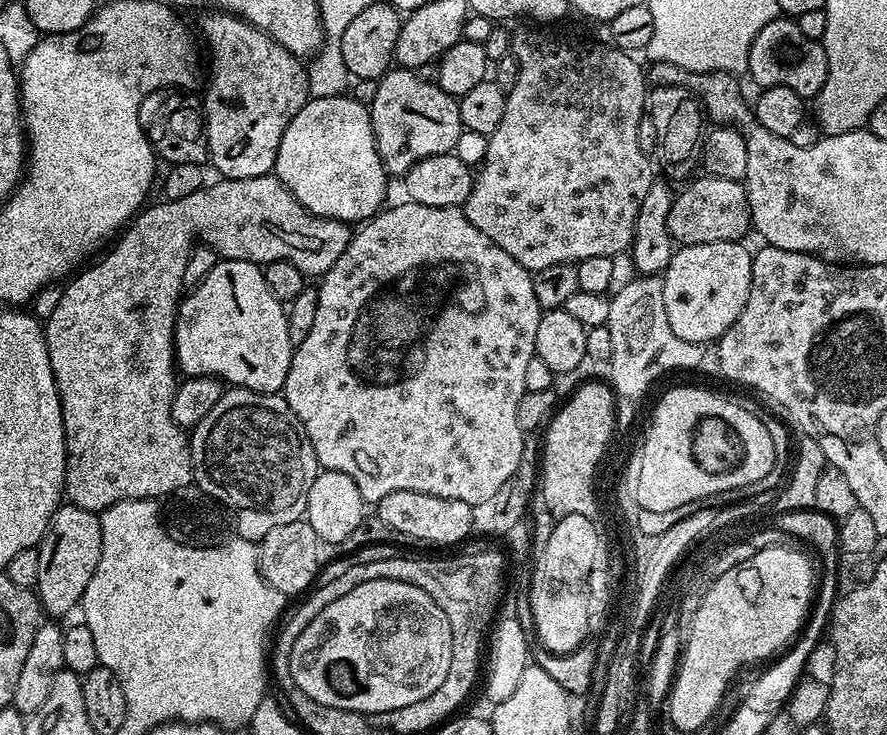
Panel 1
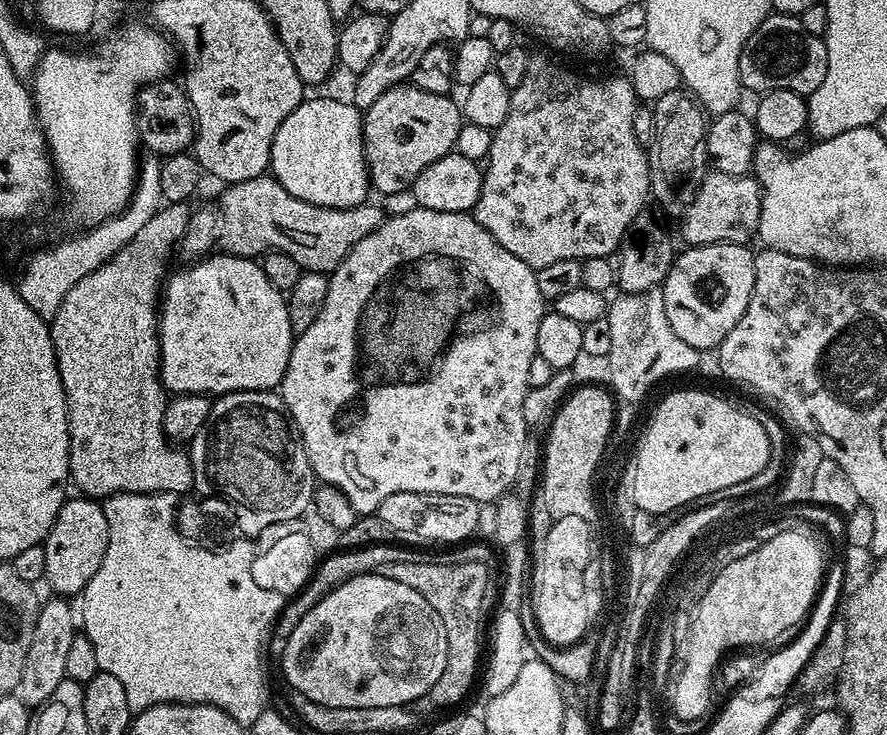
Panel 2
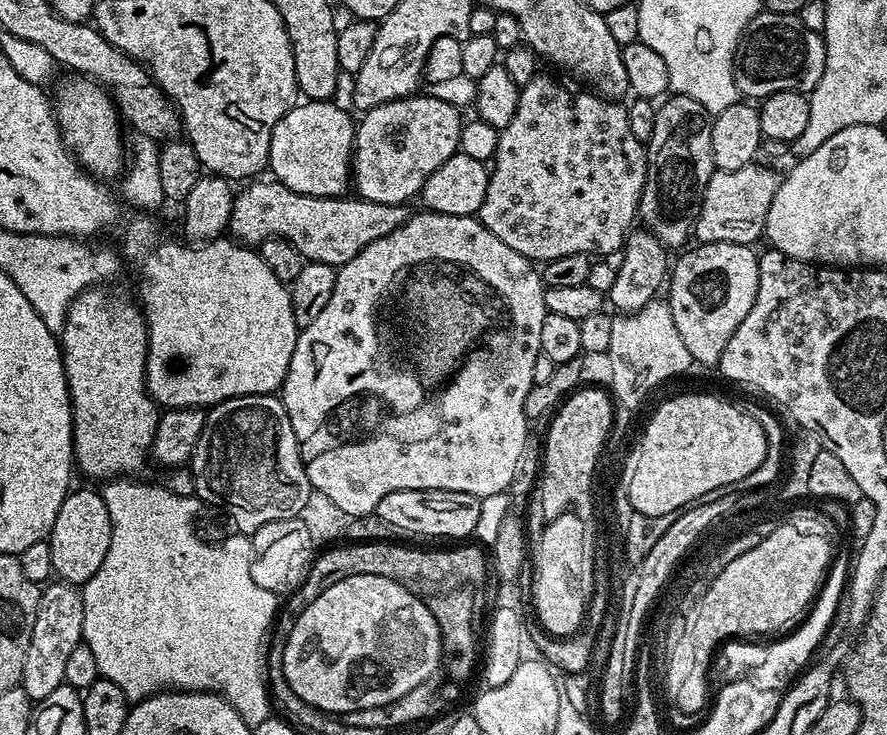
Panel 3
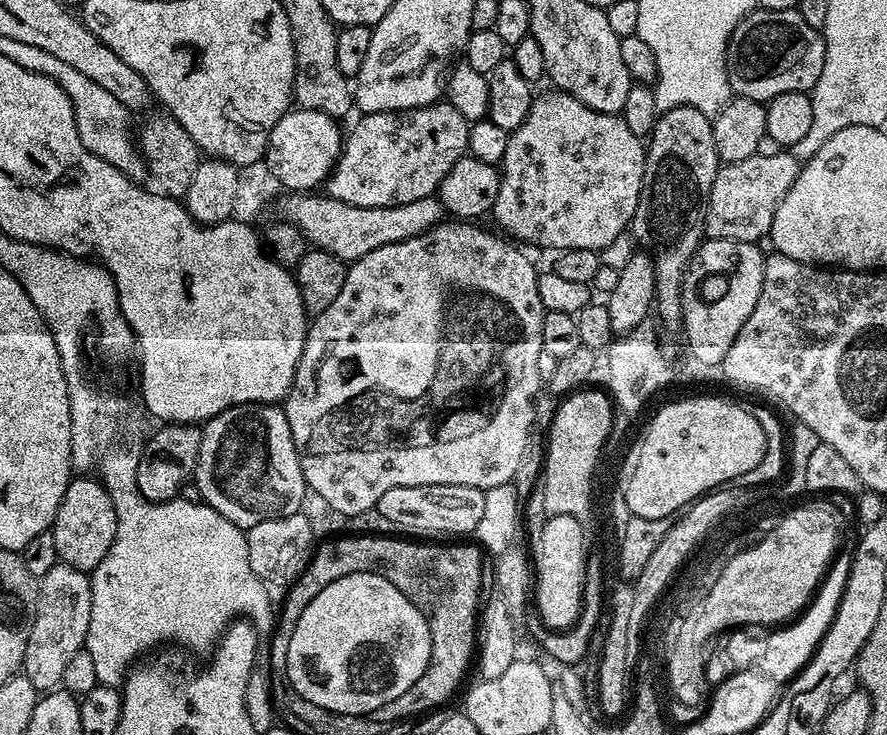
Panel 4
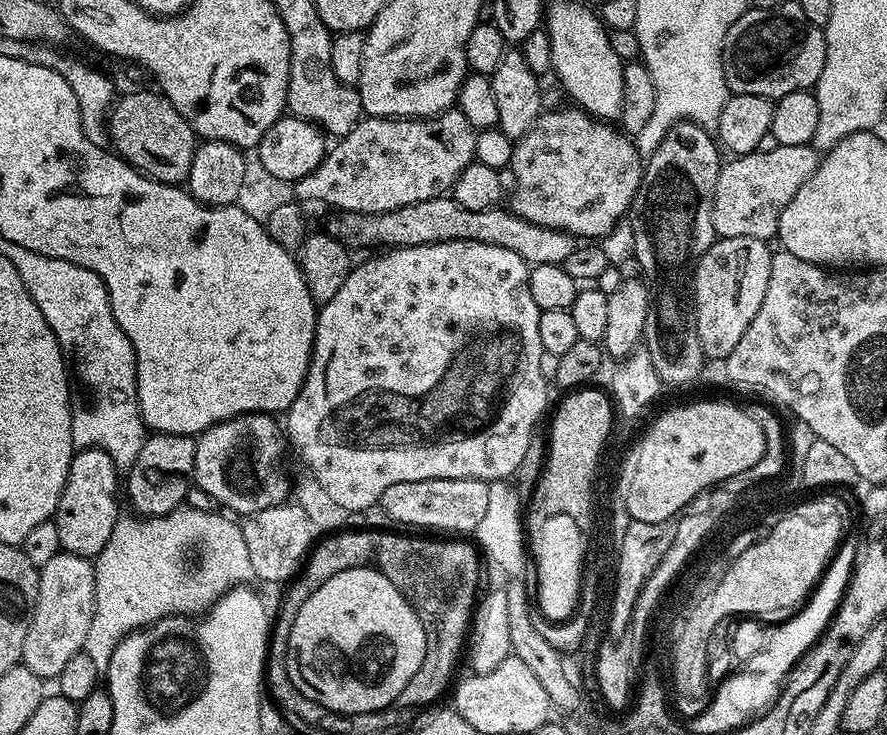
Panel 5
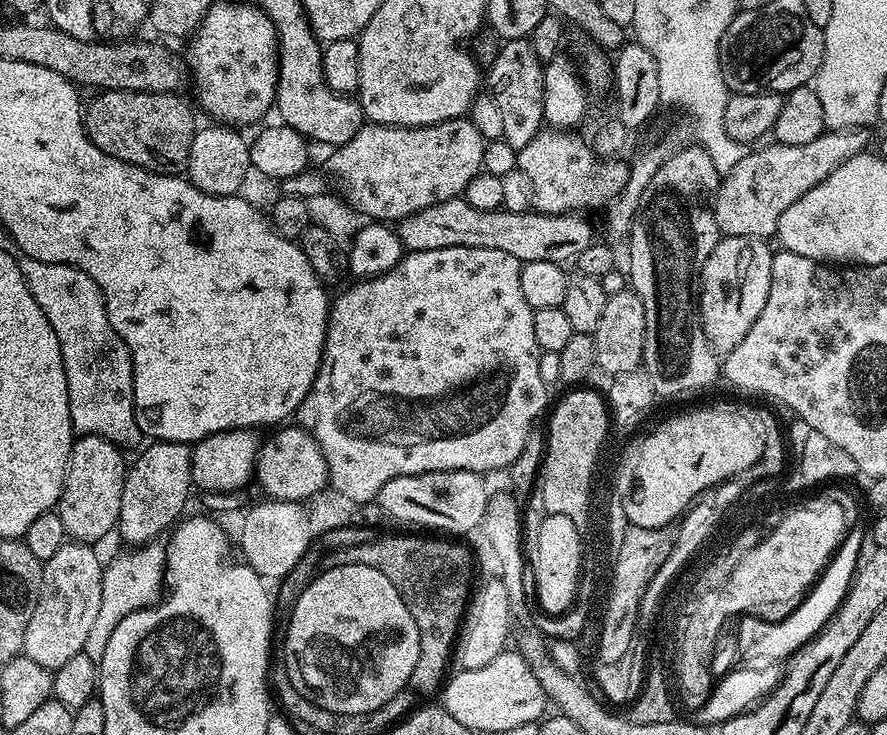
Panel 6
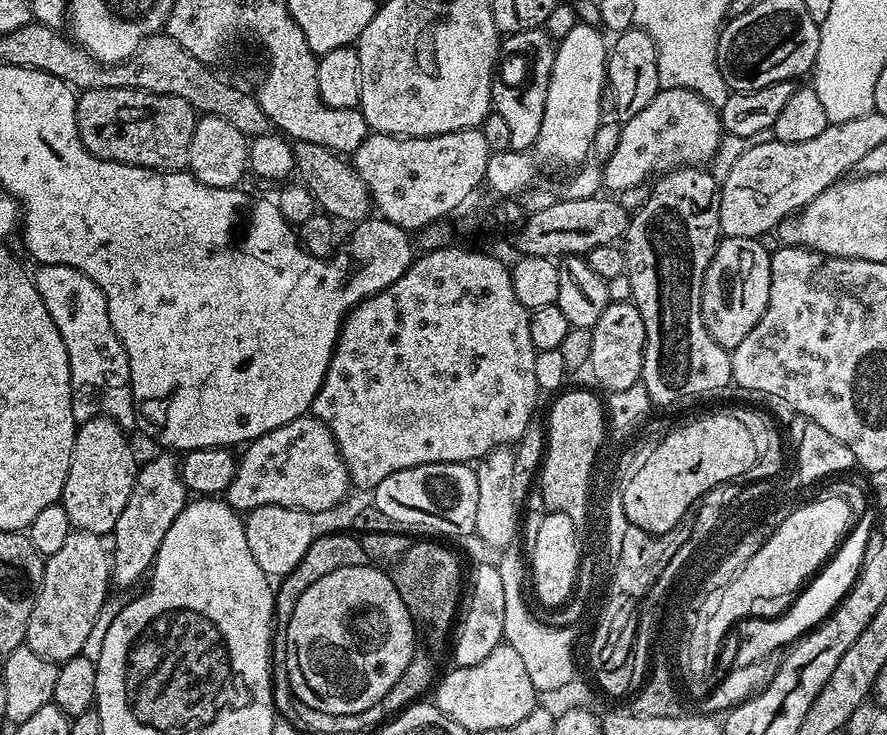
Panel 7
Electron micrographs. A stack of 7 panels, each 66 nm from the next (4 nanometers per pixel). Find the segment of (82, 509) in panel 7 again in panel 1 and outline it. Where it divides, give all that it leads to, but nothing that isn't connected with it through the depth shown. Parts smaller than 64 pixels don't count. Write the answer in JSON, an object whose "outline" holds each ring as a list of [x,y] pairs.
{"outline":[[[67,502],[61,503],[38,547],[38,582],[34,591],[47,615],[49,612],[52,616],[64,616],[79,605],[86,586],[90,586],[90,578],[94,578],[94,570],[98,570],[98,558],[102,558],[99,515]]]}

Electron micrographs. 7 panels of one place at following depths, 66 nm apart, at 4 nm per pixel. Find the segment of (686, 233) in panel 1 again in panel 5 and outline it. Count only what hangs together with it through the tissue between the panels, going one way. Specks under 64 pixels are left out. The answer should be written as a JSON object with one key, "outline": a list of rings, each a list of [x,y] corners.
{"outline":[[[776,144],[771,147],[729,159],[729,164],[727,161],[721,167],[712,203],[712,221],[717,237],[771,241],[771,236],[773,239],[777,235],[776,227],[782,210],[786,210],[790,198],[794,198],[794,194],[798,194],[798,190],[802,190],[804,183],[814,174],[818,152],[811,144]]]}

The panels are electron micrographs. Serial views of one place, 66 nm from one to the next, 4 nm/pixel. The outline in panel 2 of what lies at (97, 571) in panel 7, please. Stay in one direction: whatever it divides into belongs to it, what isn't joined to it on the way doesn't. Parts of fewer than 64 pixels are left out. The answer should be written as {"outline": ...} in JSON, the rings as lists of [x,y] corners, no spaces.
{"outline":[[[45,599],[40,605],[38,622],[35,623],[34,637],[30,640],[27,650],[25,665],[22,675],[16,687],[15,695],[29,708],[37,708],[44,704],[54,694],[55,687],[66,679],[66,655],[70,650],[73,638],[77,635],[77,627],[74,628],[72,608],[67,599]]]}

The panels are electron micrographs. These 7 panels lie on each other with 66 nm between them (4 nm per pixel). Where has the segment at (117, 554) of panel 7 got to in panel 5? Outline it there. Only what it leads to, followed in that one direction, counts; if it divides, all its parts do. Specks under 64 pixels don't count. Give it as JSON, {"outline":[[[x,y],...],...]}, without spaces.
{"outline":[[[165,432],[149,435],[147,442],[141,448],[135,449],[132,466],[126,472],[126,476],[128,476],[128,500],[132,503],[131,511],[143,518],[145,516],[165,516],[181,507],[188,499],[189,490],[194,487],[192,475],[194,474],[195,453],[196,440],[191,436],[166,434]]]}

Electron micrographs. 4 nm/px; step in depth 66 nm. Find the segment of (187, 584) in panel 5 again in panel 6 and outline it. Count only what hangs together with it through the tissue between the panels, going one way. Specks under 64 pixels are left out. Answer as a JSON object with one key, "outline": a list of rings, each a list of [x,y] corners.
{"outline":[[[153,542],[124,551],[128,552],[114,557],[110,562],[107,561],[102,578],[102,602],[98,609],[98,618],[86,637],[83,649],[91,660],[97,662],[100,661],[106,650],[106,642],[110,638],[114,626],[118,626],[118,622],[122,622],[122,618],[126,618],[126,614],[148,608],[156,603],[161,599],[166,588],[164,582],[166,548],[163,543]]]}

